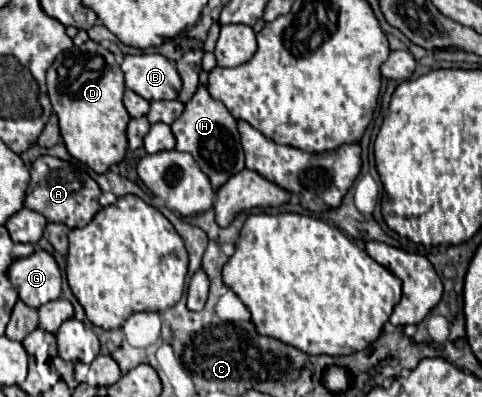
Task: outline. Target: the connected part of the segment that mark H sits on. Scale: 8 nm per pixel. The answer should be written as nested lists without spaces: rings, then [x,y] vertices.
[[[204,86],[196,90],[196,96],[186,104],[182,116],[172,124],[172,132],[176,136],[176,150],[190,152],[202,172],[210,178],[212,188],[220,188],[234,172],[244,170],[244,152],[240,144],[240,134],[236,128],[236,120],[226,110],[222,102],[216,102]]]

